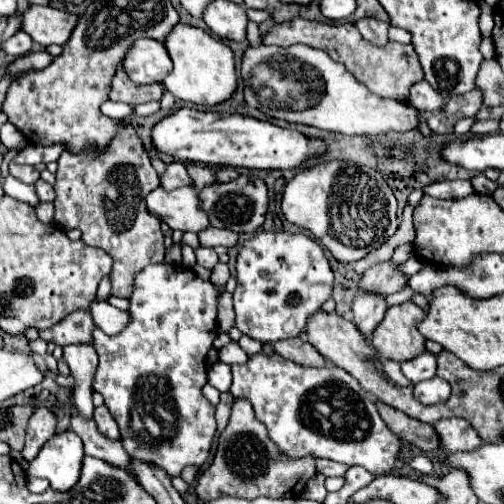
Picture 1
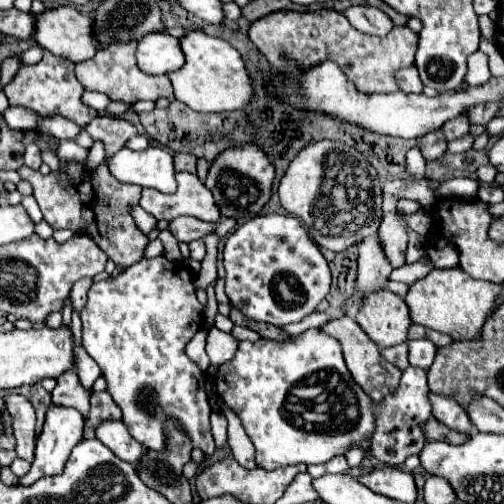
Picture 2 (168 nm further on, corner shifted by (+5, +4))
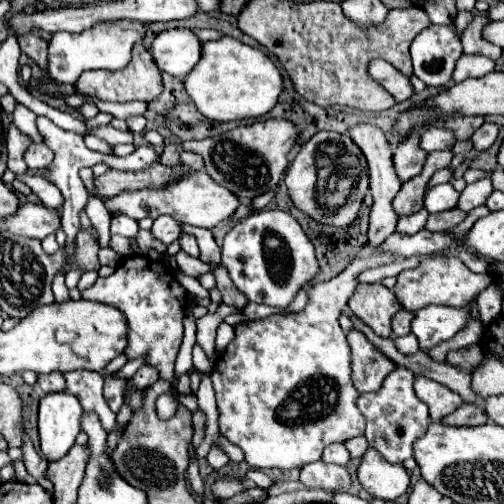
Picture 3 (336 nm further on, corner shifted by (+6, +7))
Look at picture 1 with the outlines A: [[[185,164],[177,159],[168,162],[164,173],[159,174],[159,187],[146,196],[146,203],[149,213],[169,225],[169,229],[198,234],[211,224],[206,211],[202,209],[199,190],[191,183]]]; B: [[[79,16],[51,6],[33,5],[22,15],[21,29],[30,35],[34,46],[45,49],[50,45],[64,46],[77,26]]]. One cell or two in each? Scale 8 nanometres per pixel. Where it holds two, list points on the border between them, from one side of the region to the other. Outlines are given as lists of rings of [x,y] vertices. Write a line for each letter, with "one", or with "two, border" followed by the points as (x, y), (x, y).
A: two, border (159, 186), (165, 190), (171, 190), (185, 184), (192, 186)
B: one

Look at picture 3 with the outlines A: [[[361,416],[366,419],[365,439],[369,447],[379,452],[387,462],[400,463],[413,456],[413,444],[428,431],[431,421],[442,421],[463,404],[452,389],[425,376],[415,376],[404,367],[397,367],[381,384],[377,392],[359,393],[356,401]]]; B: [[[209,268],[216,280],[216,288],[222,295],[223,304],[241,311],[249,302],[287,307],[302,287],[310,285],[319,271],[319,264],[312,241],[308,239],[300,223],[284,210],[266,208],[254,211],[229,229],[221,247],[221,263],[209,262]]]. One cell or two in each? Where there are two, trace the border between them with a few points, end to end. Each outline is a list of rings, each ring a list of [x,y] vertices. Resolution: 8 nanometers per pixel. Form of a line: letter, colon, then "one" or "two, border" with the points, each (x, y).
A: two, border (415, 376), (412, 387), (414, 392), (427, 406), (431, 420)
B: two, border (221, 262), (231, 281), (249, 301)

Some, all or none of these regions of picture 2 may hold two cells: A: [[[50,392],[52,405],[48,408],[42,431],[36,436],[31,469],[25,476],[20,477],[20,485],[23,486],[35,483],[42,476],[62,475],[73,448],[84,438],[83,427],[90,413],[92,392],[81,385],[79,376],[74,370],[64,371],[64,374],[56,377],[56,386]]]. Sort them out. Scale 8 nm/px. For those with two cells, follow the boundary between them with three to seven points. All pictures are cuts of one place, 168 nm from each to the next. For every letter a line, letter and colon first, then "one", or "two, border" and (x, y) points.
A: two, border (52, 404), (75, 408), (81, 414), (84, 421)

